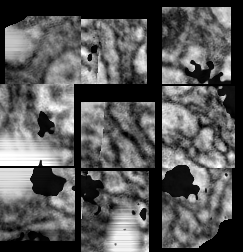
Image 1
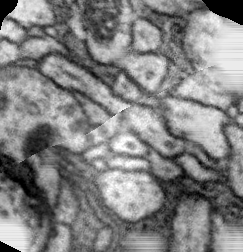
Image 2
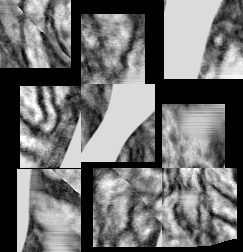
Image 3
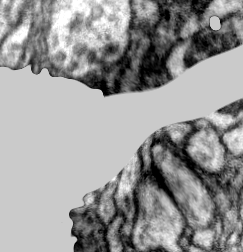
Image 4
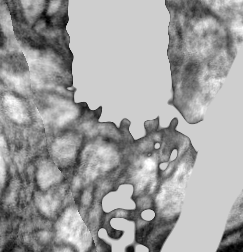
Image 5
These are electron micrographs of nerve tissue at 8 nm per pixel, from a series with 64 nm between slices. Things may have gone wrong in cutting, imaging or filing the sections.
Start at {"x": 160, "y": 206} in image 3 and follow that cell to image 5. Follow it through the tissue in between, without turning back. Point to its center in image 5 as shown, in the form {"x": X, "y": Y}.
{"x": 142, "y": 179}

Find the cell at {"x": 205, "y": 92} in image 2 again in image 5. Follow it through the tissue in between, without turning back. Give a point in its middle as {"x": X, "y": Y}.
{"x": 98, "y": 158}

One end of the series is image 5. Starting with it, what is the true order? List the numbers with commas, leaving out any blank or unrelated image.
5, 1, 4, 2, 3

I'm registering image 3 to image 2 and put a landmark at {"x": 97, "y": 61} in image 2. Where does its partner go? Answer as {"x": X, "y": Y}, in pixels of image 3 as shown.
{"x": 9, "y": 55}

